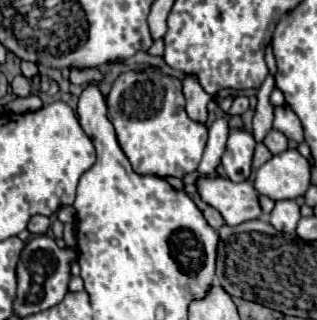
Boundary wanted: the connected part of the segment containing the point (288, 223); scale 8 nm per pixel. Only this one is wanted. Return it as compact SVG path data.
M276 201L276 207L270 215L270 223L274 229L282 233L294 233L300 221L300 207L296 201Z

